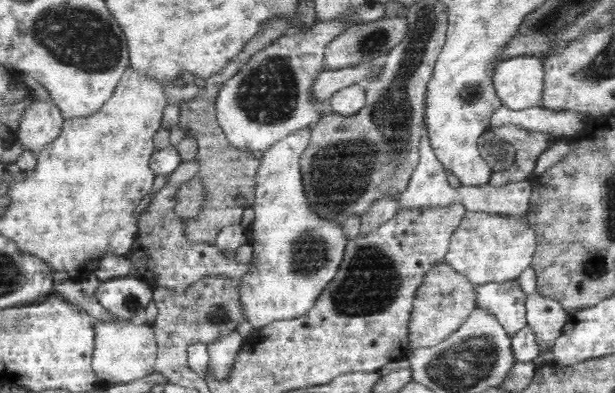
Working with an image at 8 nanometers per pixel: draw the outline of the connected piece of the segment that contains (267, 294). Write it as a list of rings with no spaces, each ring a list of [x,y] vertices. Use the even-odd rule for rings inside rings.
[[[310,127],[279,139],[263,152],[257,171],[253,203],[254,221],[247,227],[254,264],[240,280],[242,314],[256,330],[268,323],[306,314],[344,260],[347,238],[341,222],[325,220],[313,212],[301,181],[301,155],[309,145]]]

